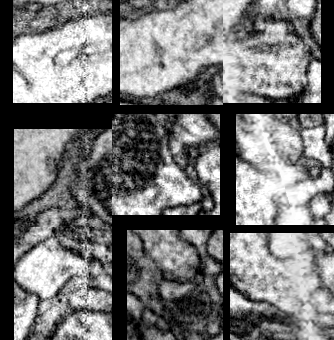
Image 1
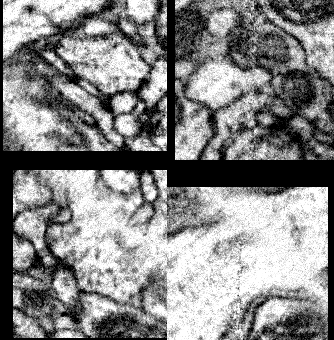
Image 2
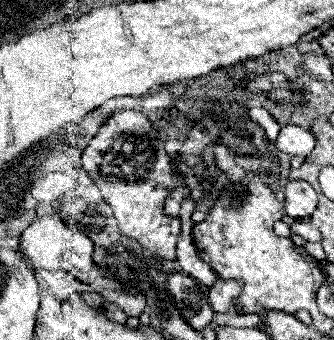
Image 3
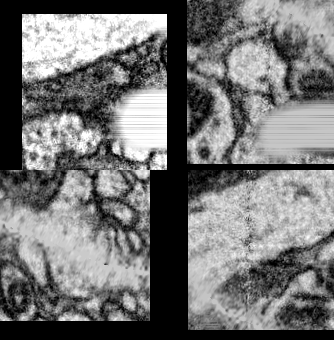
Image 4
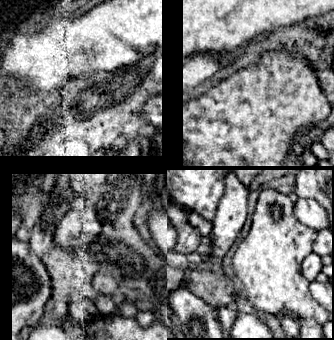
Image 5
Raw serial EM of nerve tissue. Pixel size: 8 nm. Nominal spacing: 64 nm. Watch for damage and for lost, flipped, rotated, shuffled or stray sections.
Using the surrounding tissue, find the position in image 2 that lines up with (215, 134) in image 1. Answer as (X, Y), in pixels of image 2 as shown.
(42, 111)

